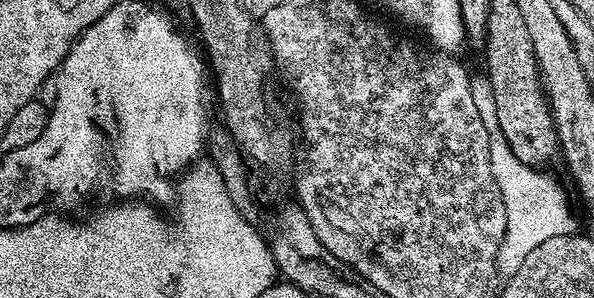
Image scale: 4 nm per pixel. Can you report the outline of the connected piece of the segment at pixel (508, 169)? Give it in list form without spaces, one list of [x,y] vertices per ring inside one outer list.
[[[492,135],[489,141],[489,165],[493,169],[493,177],[497,181],[497,189],[501,189],[501,197],[505,201],[505,237],[501,241],[501,249],[495,262],[498,274],[509,277],[521,269],[525,257],[537,249],[549,237],[576,234],[575,215],[567,205],[567,195],[563,187],[546,170],[530,167],[517,157],[513,157],[513,149],[505,141],[503,135]]]

